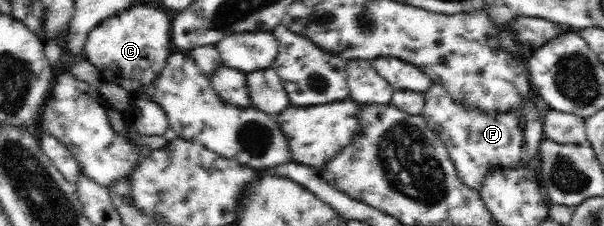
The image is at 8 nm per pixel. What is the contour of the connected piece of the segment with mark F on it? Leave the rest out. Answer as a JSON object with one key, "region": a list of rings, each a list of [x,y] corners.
{"region":[[[438,83],[432,85],[428,92],[423,93],[423,96],[425,97],[425,104],[421,116],[427,121],[427,126],[432,132],[440,137],[440,140],[446,145],[448,155],[454,164],[460,181],[470,188],[478,190],[484,182],[486,172],[496,167],[528,165],[530,162],[535,161],[540,154],[540,146],[544,136],[541,107],[537,103],[536,93],[535,102],[526,104],[520,110],[504,114],[485,114],[484,111],[465,109],[464,106],[454,103]]]}

